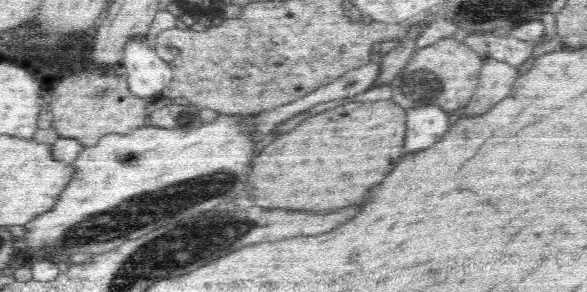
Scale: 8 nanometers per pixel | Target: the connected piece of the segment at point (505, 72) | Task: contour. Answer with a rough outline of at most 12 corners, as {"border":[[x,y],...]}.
{"border":[[486,57],[461,117],[484,114],[512,90],[517,69]]}

